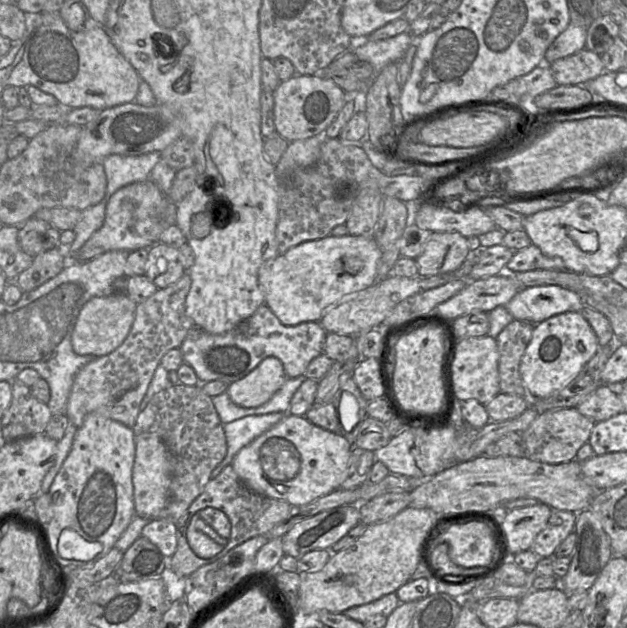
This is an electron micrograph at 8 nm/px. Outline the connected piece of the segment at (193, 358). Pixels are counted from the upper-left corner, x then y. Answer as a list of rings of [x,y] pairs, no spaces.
[[[263,304],[234,329],[221,335],[208,333],[194,325],[179,348],[183,361],[194,369],[201,383],[221,380],[231,384],[245,377],[263,359],[270,356],[282,362],[288,378],[304,375],[309,363],[323,353],[326,336],[327,332],[320,322],[287,326],[281,323],[267,305]]]

